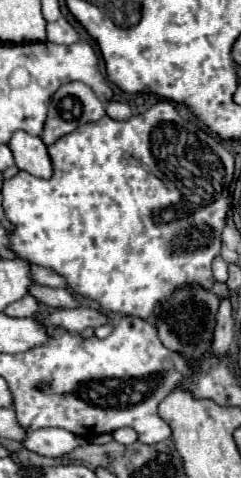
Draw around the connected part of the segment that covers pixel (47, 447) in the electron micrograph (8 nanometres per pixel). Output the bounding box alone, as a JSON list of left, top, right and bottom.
[23,429,81,457]

